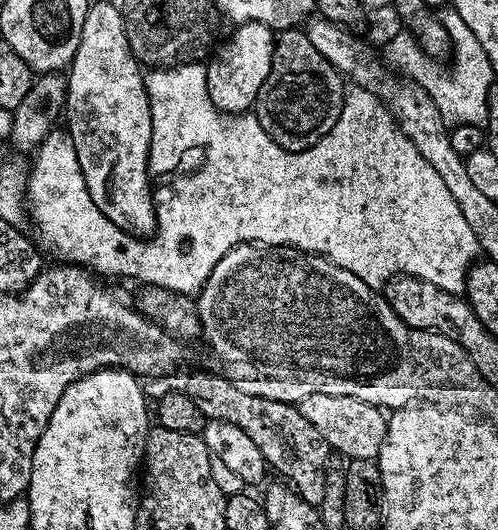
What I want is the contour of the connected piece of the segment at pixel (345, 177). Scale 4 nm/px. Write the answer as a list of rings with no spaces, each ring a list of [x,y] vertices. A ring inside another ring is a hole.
[[[195,62],[193,64],[177,64],[175,68],[156,68],[147,71],[144,76],[146,93],[150,99],[150,113],[152,114],[152,142],[150,143],[150,182],[154,193],[154,213],[158,227],[154,229],[149,238],[131,236],[130,233],[120,230],[103,214],[92,202],[88,194],[88,186],[84,182],[84,174],[80,170],[80,158],[76,158],[76,146],[72,146],[72,138],[69,131],[51,131],[49,137],[38,145],[32,156],[32,167],[29,169],[29,180],[25,193],[25,199],[29,204],[29,219],[34,219],[34,228],[38,231],[37,239],[47,244],[52,251],[60,256],[67,256],[67,261],[78,266],[87,266],[95,273],[103,272],[106,276],[123,276],[126,280],[139,280],[138,284],[164,287],[169,293],[197,294],[202,291],[208,274],[238,244],[253,244],[255,242],[263,246],[281,246],[284,248],[296,248],[299,252],[313,252],[316,256],[324,256],[336,266],[344,270],[352,270],[356,278],[360,278],[370,288],[381,289],[383,285],[394,279],[399,274],[415,276],[424,282],[432,282],[445,292],[462,294],[466,291],[466,275],[470,272],[470,265],[479,259],[480,249],[476,235],[472,234],[467,219],[460,212],[452,195],[448,192],[444,181],[433,169],[432,165],[424,160],[416,146],[412,144],[401,129],[396,120],[391,116],[386,104],[370,91],[369,88],[354,86],[347,91],[340,118],[336,118],[336,126],[328,134],[324,134],[303,152],[289,152],[280,145],[260,126],[260,122],[253,114],[231,114],[221,112],[220,109],[208,98],[208,82],[206,81],[206,64]]]

